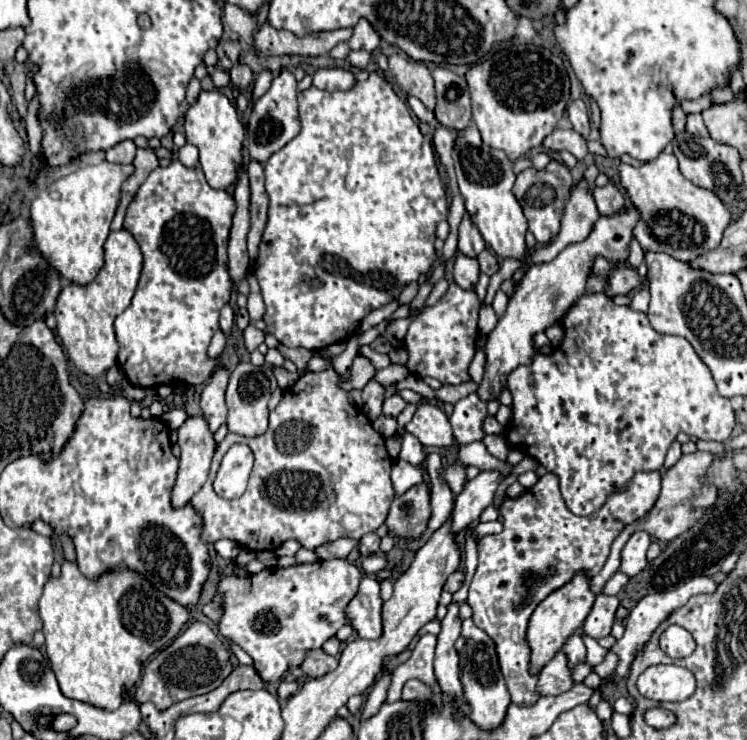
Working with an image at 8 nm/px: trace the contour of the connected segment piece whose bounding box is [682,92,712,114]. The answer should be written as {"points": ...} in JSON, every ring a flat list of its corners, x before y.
{"points":[[706,92,702,94,700,98,696,100,684,100,682,102,682,110,688,114,688,112,700,112,704,108,708,108,708,104,712,104,712,92]]}

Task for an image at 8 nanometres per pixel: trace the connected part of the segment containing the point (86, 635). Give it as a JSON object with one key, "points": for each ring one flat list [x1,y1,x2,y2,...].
{"points":[[64,562,60,578,50,578,44,586,44,594,40,598,40,618,44,622,42,630,46,636,46,654,62,694,102,710,116,710,124,702,122,690,132,690,140,678,144,660,162,646,166,648,178,636,182,626,188,622,190,612,174,600,168,600,160,590,152,588,148,580,136,576,132,570,108,572,92,582,80,574,74,562]]}

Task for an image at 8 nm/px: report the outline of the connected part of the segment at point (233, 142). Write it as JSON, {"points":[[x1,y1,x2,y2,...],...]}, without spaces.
{"points":[[202,90,196,102,184,114,184,130,186,130,186,140,200,150,200,164,208,184,212,188,228,188,230,184,234,184,238,164,242,162,244,124,240,122,232,102,218,90,212,92]]}

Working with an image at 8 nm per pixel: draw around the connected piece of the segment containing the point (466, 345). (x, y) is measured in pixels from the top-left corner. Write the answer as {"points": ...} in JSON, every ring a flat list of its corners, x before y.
{"points":[[450,282,448,292,432,306,426,308,410,324,404,348,408,352,406,368,418,378,436,378,442,384,464,384,470,382,468,366,474,358,474,344,478,338,478,310,480,300,474,290,464,290,456,282]]}

